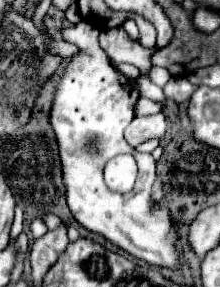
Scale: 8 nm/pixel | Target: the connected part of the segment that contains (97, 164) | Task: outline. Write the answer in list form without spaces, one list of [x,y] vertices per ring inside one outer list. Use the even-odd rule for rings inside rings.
[[[87,21],[63,29],[63,37],[69,43],[81,47],[81,55],[75,55],[67,65],[65,77],[57,85],[57,97],[51,109],[51,125],[57,133],[61,149],[61,165],[65,173],[67,205],[87,231],[105,237],[115,247],[127,251],[135,259],[143,259],[149,265],[177,271],[187,265],[179,241],[179,223],[171,215],[165,203],[153,203],[153,157],[137,153],[123,139],[125,127],[133,121],[133,107],[139,99],[137,85],[131,85],[127,77],[111,67],[107,53],[101,49],[97,37],[99,29]],[[131,153],[139,163],[139,177],[131,193],[113,193],[103,181],[105,163],[119,155]]]

